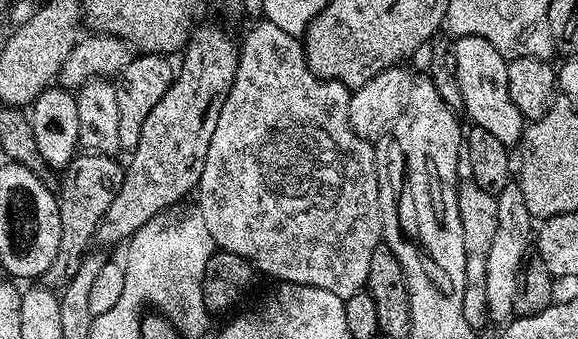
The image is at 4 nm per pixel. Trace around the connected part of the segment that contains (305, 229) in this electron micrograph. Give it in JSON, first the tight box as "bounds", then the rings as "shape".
{"bounds":[195,20,383,299],"shape":[[[261,20],[258,26],[249,30],[245,39],[240,39],[237,56],[237,71],[231,84],[231,92],[223,104],[223,112],[219,112],[219,124],[215,124],[215,136],[211,136],[211,148],[207,148],[207,160],[203,164],[203,176],[195,191],[196,209],[203,216],[203,224],[207,224],[207,232],[211,232],[214,247],[235,252],[235,256],[243,256],[253,265],[254,271],[266,274],[269,278],[278,278],[278,283],[295,282],[307,284],[315,288],[323,288],[327,292],[335,292],[335,296],[346,299],[365,290],[367,268],[371,264],[371,252],[382,245],[381,219],[383,217],[382,183],[377,182],[377,154],[373,151],[374,143],[367,138],[360,138],[351,128],[349,119],[350,87],[329,82],[325,78],[316,78],[309,70],[305,59],[305,47],[296,37],[289,35],[275,24]]]}

